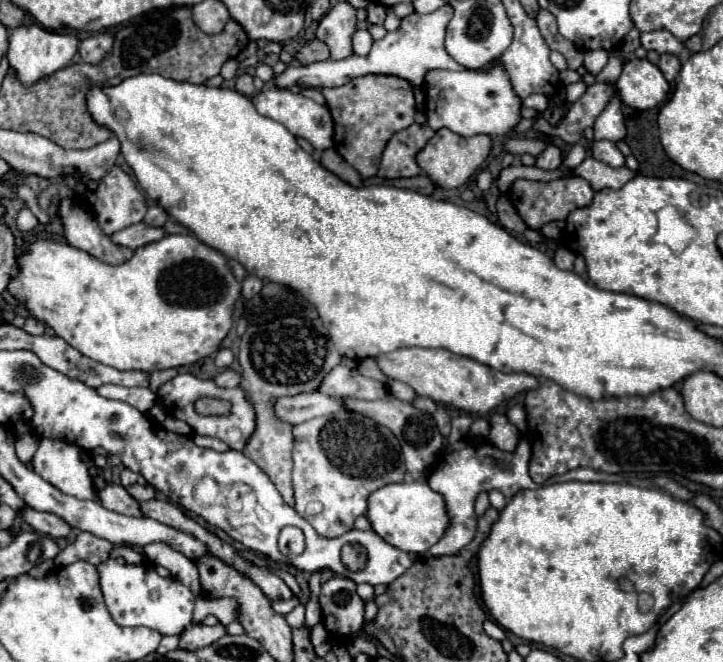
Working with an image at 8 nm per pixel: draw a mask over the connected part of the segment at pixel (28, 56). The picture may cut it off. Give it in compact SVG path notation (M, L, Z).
M31 24L31 26L19 26L11 32L9 36L9 50L7 50L7 60L9 60L9 66L11 70L15 72L17 80L23 84L23 86L33 86L35 82L39 82L41 78L45 76L51 76L55 74L57 70L65 68L75 52L77 52L77 46L79 46L79 40L71 34L57 34L57 32L51 32L51 30L45 30L43 26L39 24Z

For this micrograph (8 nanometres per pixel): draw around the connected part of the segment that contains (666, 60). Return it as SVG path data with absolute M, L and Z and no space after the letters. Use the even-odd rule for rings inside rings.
M663 54L661 60L659 60L659 70L661 70L663 76L671 82L671 80L679 74L679 70L681 70L681 62L679 62L679 58L673 56L673 54Z

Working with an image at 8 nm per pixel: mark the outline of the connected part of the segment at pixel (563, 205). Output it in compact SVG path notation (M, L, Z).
M565 176L553 182L531 182L531 180L515 180L509 192L509 200L515 206L515 210L519 212L519 216L523 218L523 222L541 232L541 226L553 220L565 220L569 212L589 206L593 198L593 190L591 186L577 176Z

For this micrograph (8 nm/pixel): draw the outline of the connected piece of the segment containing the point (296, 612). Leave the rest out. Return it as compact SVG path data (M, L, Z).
M295 606L287 616L285 616L285 620L287 620L287 624L291 626L291 628L301 628L303 624L305 624L305 606Z

